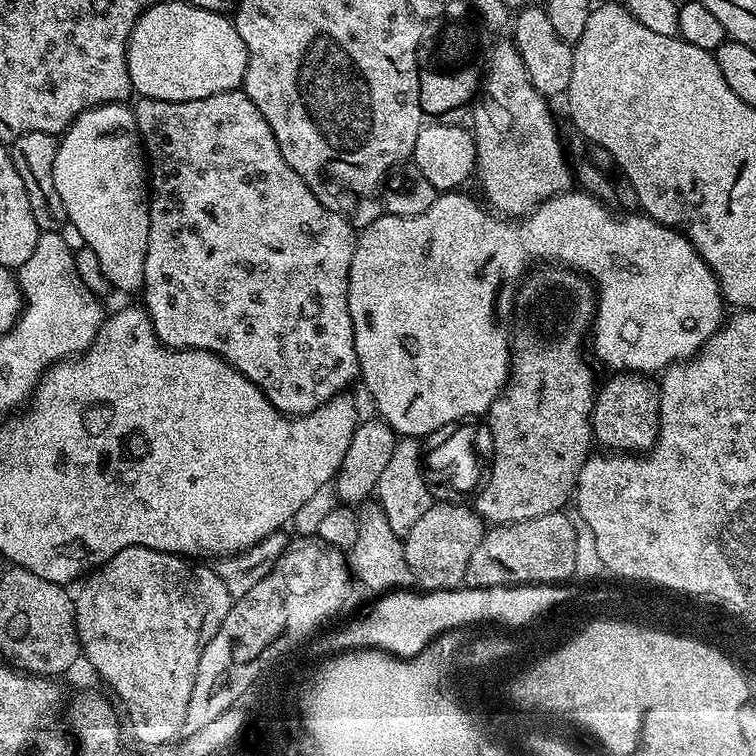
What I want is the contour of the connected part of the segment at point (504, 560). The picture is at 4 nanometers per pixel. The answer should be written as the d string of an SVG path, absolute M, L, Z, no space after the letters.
M563 511L542 514L517 524L492 526L466 566L464 584L470 588L503 588L518 584L554 584L574 573L576 524Z

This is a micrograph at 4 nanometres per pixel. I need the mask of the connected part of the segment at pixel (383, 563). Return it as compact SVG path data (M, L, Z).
M368 502L359 509L358 539L347 553L348 566L355 583L369 588L375 594L387 594L397 590L408 590L416 584L414 574L406 562L406 550L401 536L390 530L390 522L380 509L379 503Z

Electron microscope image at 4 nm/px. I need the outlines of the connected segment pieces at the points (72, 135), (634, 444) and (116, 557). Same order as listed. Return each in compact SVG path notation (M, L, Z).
M127 103L99 104L96 108L85 108L76 115L69 128L59 137L56 153L54 154L54 187L58 189L58 198L62 198L62 206L66 206L67 223L76 227L83 243L94 254L98 254L98 262L102 266L102 274L106 274L109 285L120 292L139 293L144 287L144 271L146 270L146 242L150 238L150 214L148 201L150 199L150 176L146 171L146 153L140 143L140 131L136 125L136 113Z
M617 372L599 385L592 407L592 439L612 454L644 454L660 436L660 385L651 375Z
M130 546L126 550L118 550L118 554L114 554L108 561L95 569L83 581L83 584L85 583L84 589L80 593L78 591L75 593L76 637L80 639L80 650L83 659L85 661L88 659L89 666L112 687L113 693L111 692L111 695L117 701L120 699L124 703L124 708L128 711L129 718L132 719L132 732L136 735L136 740L140 744L163 746L181 739L182 733L180 731L185 731L188 722L190 694L194 694L194 682L198 674L198 662L202 658L202 650L206 650L206 642L210 642L210 638L214 638L218 626L222 626L226 614L233 606L233 598L226 590L222 578L218 578L216 571L209 567L209 565L207 568L204 564L207 563L193 562L191 559L176 556L172 552L150 550L146 546Z

